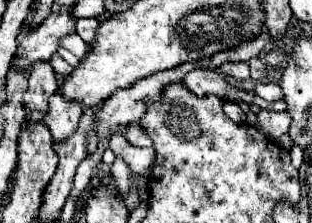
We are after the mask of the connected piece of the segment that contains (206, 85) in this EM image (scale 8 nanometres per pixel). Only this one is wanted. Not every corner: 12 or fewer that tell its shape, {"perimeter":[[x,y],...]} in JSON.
{"perimeter":[[189,71],[185,85],[199,97],[217,95],[229,103],[285,111],[285,101],[269,103],[233,87],[219,71]]}

